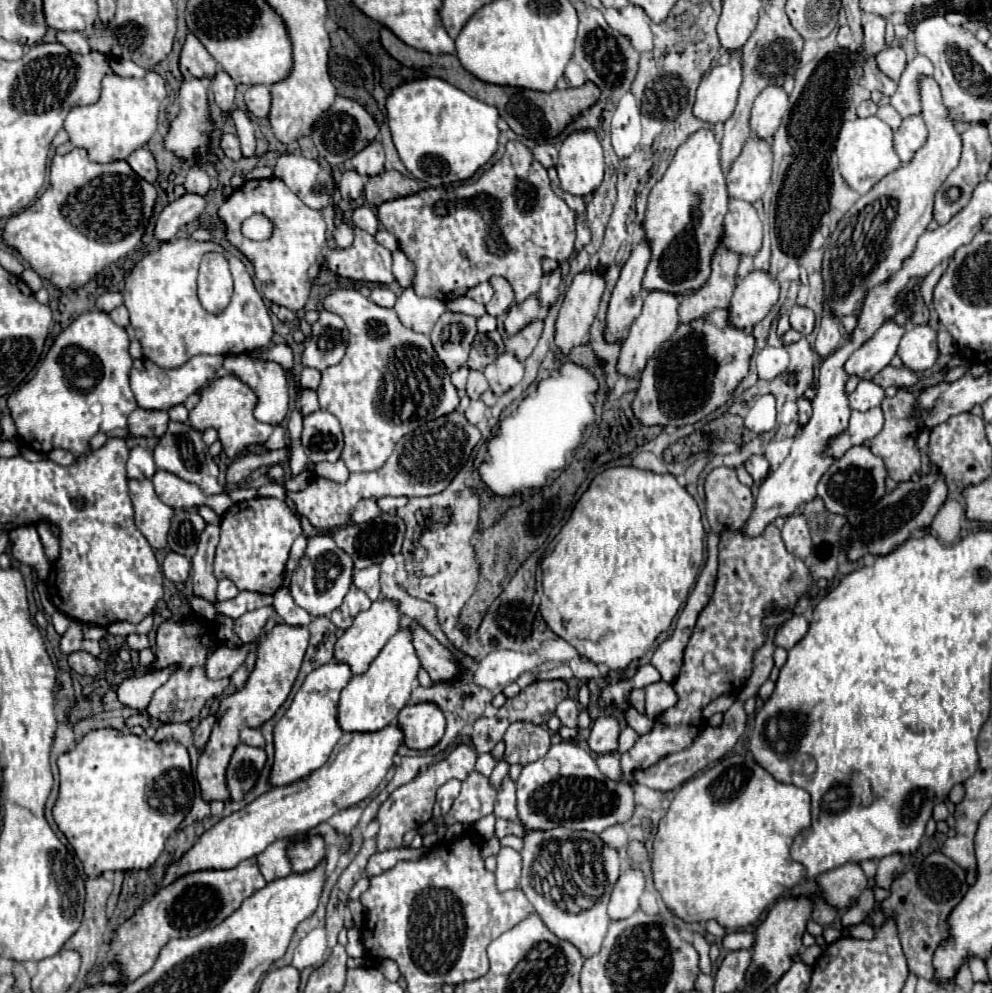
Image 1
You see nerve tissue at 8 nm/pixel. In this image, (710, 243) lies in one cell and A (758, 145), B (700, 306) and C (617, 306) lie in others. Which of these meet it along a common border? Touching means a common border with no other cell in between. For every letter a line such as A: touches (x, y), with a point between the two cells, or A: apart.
A: touches (726, 187)
B: touches (710, 271)
C: touches (647, 265)

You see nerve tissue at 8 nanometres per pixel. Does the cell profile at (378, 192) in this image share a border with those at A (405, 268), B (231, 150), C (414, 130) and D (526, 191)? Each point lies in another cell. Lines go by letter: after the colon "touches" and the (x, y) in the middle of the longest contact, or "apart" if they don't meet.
A: apart
B: apart
C: touches (418, 180)
D: touches (399, 197)

